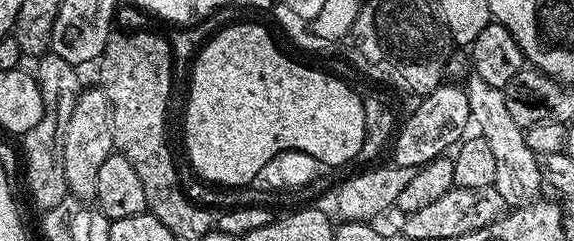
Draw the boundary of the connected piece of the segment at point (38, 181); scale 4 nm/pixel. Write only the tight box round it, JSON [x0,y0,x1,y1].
[21,52,84,212]

